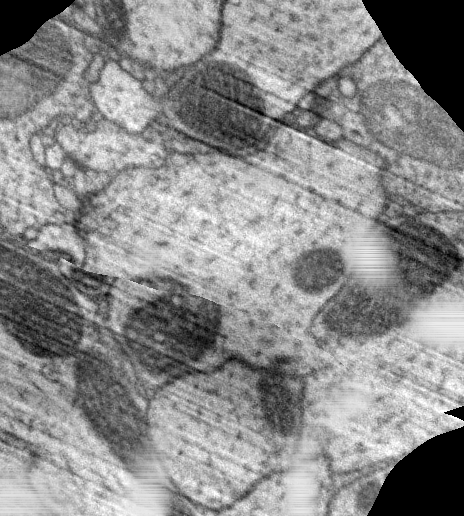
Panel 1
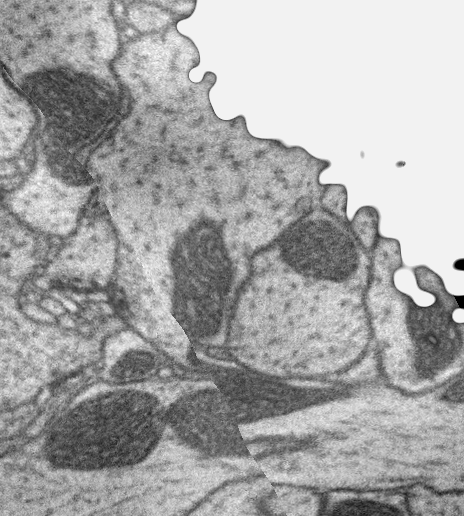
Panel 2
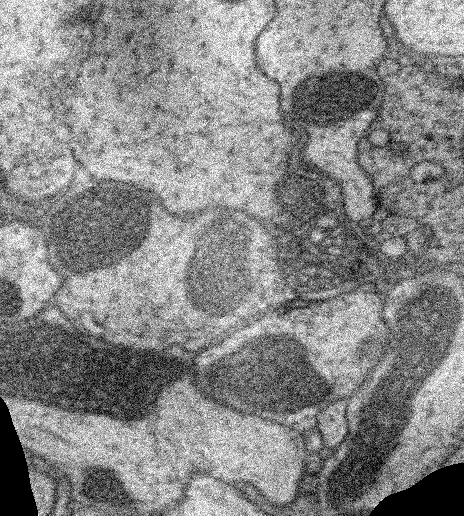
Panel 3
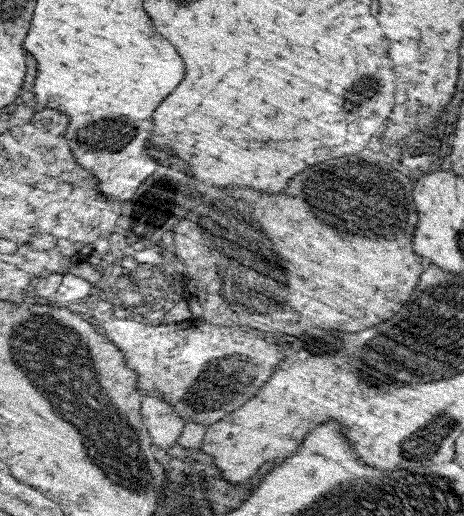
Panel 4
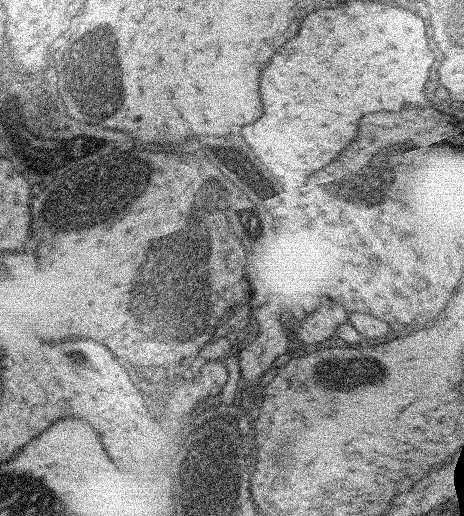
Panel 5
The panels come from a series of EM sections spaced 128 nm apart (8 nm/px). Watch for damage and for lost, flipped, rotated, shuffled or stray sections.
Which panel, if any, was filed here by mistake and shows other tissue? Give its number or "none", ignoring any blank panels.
none

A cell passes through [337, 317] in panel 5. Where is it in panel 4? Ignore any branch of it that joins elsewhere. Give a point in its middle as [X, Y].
[213, 372]

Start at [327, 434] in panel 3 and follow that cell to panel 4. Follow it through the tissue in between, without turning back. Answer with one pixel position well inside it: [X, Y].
[165, 423]

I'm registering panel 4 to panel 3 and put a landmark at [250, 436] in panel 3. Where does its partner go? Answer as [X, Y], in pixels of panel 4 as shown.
[257, 429]

